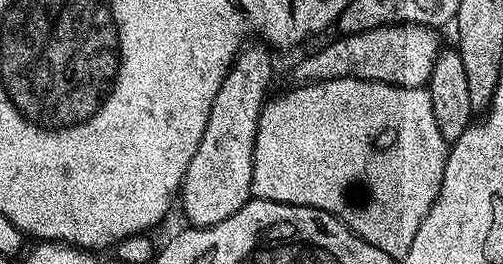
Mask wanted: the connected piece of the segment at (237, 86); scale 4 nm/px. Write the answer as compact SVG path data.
M248 42L236 55L231 68L227 70L225 81L221 81L221 89L217 89L217 97L213 97L213 109L209 109L209 121L205 125L201 145L197 145L197 153L193 153L193 161L189 161L189 169L185 173L181 188L183 211L187 214L188 224L191 227L217 225L217 221L225 221L225 217L233 217L233 213L237 213L237 209L244 207L248 199L252 198L255 138L259 128L259 118L269 99L267 90L271 87L270 53L272 54L262 42Z

